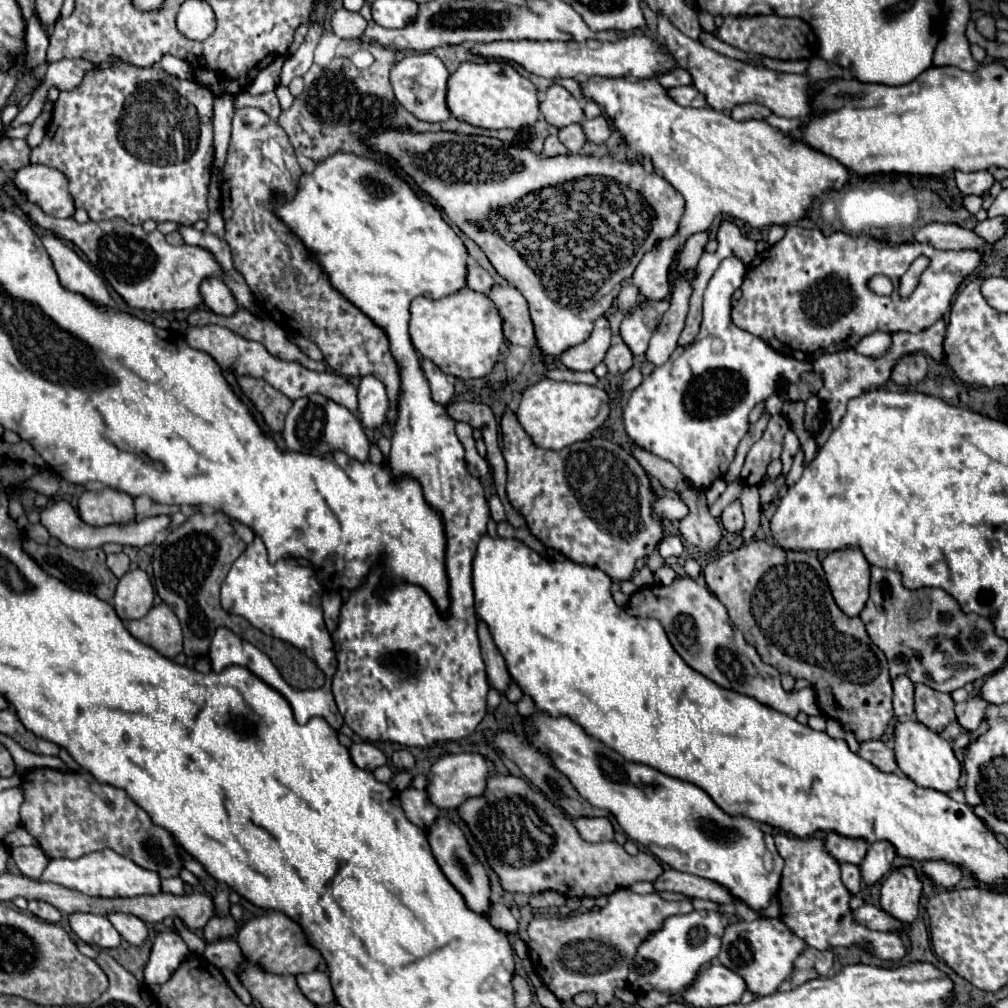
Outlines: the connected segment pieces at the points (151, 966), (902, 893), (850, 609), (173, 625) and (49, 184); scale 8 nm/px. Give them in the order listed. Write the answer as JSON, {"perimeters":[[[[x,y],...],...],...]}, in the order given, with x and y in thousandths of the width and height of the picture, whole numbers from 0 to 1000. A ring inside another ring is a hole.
{"perimeters":[[[[177,925],[157,927],[151,937],[149,954],[143,962],[145,976],[163,976],[187,948],[188,942]]],[[[905,861],[887,863],[875,877],[873,901],[891,915],[905,917],[911,909],[913,883],[915,875]]],[[[849,544],[823,548],[815,562],[831,603],[843,613],[851,611],[863,591],[863,560],[857,550]]],[[[163,597],[153,601],[143,613],[127,617],[127,627],[165,653],[175,653],[181,647],[179,617]]],[[[28,163],[14,171],[12,183],[30,202],[38,204],[44,212],[56,216],[69,216],[73,212],[73,200],[67,192],[65,177],[54,167]]]]}

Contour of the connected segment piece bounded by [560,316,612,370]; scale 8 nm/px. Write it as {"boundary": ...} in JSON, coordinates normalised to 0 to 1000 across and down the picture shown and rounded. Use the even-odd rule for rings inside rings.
{"boundary":[[[593,315],[585,335],[573,343],[567,343],[556,351],[556,359],[565,367],[589,367],[601,353],[605,345],[605,319],[603,315]]]}

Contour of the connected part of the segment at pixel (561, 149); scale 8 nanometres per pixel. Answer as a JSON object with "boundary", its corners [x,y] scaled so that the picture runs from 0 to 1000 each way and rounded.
{"boundary":[[[548,133],[548,135],[542,137],[542,141],[540,141],[540,149],[538,149],[538,151],[544,153],[544,155],[552,155],[552,153],[562,153],[563,149],[562,149],[562,145],[554,139],[554,135]]]}

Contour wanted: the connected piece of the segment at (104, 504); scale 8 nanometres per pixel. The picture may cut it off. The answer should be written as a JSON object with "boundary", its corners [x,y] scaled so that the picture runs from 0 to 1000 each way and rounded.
{"boundary":[[[113,484],[89,486],[79,492],[77,510],[89,522],[127,520],[133,516],[133,498],[131,492]]]}

